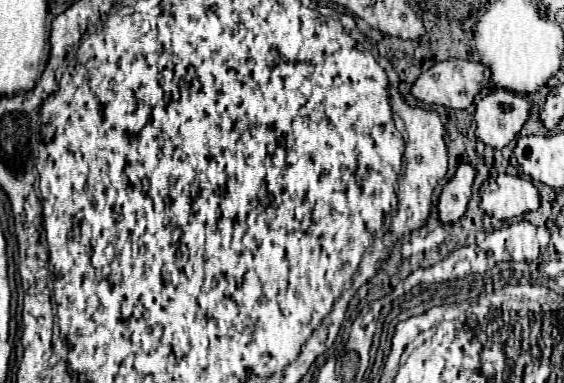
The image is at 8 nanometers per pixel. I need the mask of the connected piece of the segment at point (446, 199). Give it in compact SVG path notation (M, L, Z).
M464 163L458 167L456 175L444 185L440 203L438 203L440 219L444 223L456 223L466 213L466 205L472 197L472 185L476 175L478 175L478 169L470 163Z

